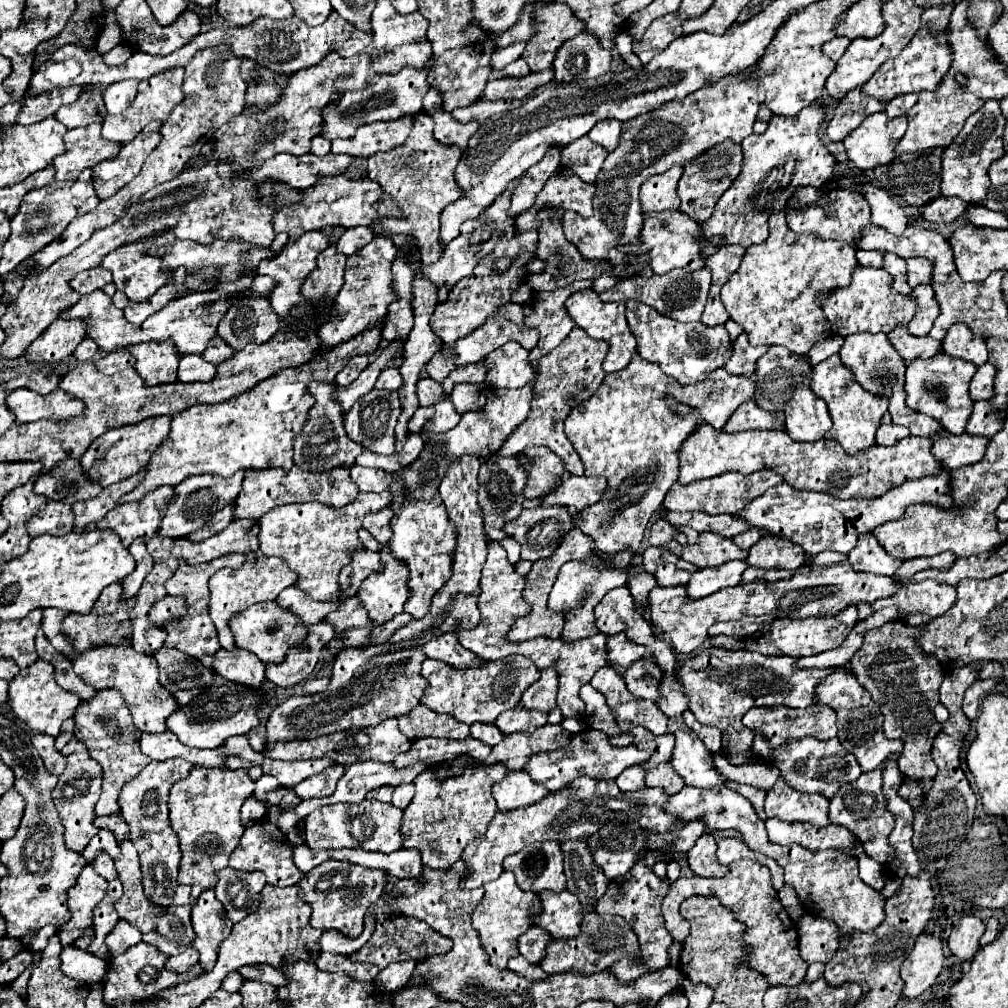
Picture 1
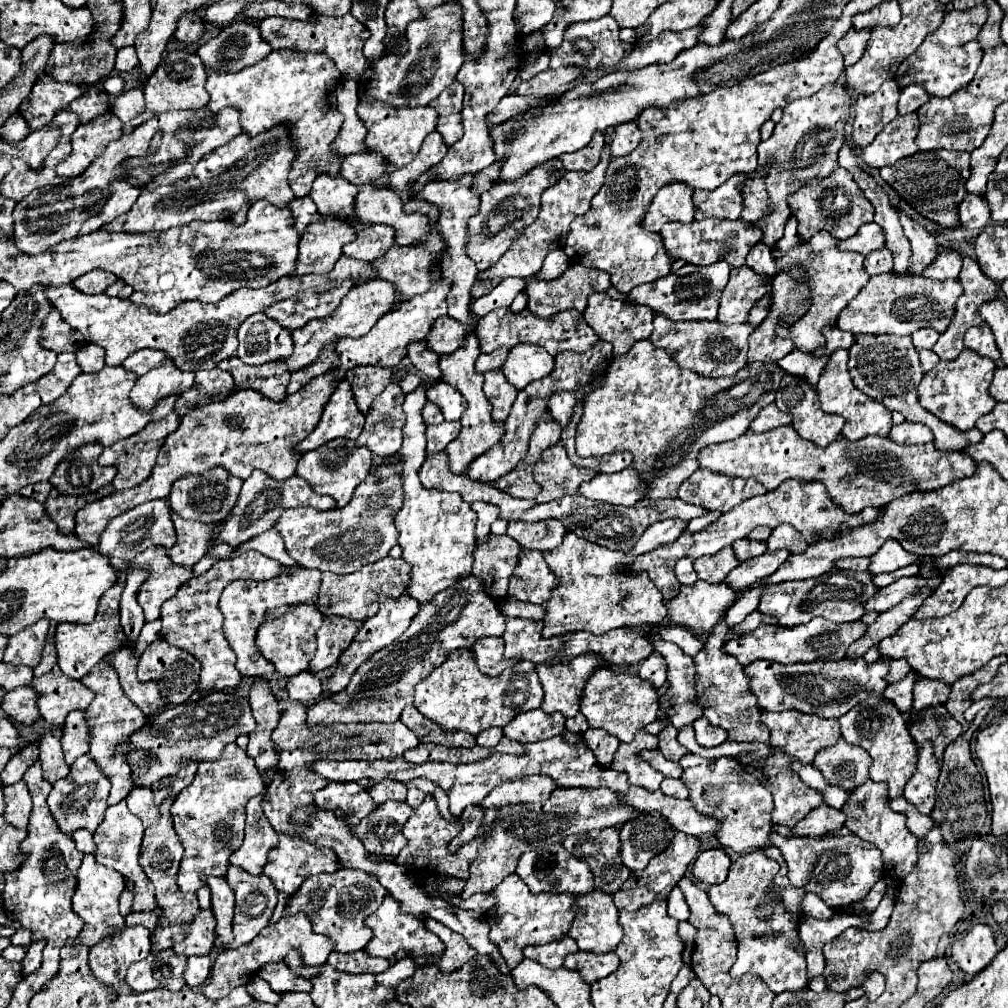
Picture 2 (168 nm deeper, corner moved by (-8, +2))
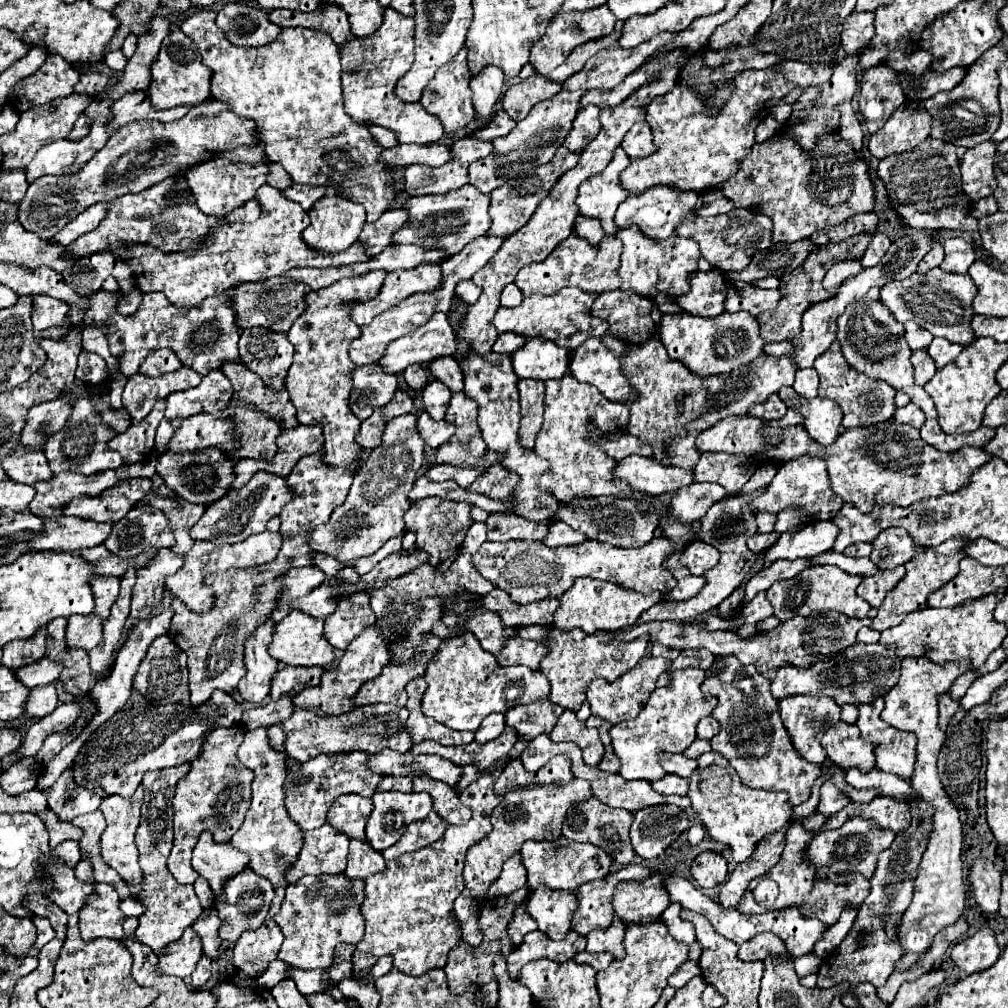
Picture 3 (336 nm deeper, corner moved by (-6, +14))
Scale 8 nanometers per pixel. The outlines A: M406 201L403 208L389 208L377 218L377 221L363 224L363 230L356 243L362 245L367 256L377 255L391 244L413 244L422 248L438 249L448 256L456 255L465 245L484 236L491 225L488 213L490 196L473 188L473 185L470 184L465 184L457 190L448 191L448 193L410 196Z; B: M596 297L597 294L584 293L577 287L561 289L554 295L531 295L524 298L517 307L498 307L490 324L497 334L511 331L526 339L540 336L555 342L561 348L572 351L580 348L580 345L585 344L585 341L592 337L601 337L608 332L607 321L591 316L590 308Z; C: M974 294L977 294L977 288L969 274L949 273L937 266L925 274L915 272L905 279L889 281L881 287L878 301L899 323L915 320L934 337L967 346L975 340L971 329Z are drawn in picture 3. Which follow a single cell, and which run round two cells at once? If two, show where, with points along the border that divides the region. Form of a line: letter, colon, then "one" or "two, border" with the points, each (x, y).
A: two, border (403, 208), (407, 213), (407, 219), (391, 236), (392, 243)
B: one
C: one

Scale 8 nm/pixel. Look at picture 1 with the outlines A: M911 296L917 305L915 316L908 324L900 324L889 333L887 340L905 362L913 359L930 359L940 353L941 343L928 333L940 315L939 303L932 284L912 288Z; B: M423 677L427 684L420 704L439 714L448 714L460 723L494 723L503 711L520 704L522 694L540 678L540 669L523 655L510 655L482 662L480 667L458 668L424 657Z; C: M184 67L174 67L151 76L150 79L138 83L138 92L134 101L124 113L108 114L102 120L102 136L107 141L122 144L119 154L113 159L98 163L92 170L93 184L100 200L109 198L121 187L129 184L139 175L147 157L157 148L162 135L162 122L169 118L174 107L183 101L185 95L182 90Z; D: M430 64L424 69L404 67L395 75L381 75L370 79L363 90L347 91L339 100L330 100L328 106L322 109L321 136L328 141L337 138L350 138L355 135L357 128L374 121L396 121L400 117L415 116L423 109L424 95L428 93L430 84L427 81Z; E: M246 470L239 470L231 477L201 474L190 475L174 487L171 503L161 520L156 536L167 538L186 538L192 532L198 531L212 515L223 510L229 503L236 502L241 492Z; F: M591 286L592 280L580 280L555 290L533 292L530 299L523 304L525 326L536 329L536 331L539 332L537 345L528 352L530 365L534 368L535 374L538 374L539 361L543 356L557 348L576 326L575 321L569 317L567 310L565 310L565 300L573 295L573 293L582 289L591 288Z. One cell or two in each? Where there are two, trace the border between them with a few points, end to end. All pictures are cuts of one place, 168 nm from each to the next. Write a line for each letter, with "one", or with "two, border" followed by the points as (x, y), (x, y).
A: two, border (908, 324), (907, 329), (913, 334), (927, 334)
B: one
C: two, border (161, 122), (150, 121), (133, 138), (122, 144)
D: one
E: one
F: one

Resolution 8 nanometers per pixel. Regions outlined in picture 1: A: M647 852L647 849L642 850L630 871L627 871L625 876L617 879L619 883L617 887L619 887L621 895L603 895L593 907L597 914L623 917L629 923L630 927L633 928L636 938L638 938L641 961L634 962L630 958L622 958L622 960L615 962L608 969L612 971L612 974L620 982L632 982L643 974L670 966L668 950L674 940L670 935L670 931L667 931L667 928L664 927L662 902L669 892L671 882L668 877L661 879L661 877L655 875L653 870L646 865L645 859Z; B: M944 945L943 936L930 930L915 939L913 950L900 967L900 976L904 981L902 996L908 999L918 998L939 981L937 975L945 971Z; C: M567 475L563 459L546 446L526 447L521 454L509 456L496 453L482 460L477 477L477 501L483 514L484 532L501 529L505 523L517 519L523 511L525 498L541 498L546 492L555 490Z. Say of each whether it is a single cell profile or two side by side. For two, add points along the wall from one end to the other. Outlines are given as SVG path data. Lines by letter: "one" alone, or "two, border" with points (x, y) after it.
A: one
B: one
C: two, border (520, 454), (520, 464), (527, 474), (523, 487), (523, 494), (526, 497)

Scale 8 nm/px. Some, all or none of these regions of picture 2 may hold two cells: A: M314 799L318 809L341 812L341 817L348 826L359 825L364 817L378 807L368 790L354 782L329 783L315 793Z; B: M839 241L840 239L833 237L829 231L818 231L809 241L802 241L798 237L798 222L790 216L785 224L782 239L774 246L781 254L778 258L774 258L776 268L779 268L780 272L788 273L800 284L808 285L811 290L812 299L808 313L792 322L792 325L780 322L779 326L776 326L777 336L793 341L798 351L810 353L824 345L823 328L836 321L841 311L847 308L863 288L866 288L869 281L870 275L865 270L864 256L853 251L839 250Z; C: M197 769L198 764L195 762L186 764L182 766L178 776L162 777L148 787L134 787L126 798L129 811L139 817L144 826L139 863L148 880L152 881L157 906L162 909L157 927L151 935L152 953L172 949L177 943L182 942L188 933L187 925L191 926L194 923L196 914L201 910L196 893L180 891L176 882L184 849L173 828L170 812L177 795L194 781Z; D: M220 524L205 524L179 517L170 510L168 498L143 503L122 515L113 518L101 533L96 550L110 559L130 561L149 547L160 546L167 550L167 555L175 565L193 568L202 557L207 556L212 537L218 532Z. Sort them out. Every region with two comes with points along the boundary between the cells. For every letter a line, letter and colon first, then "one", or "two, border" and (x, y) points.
A: one
B: one
C: one
D: two, border (170, 510), (170, 518), (174, 526), (176, 540), (174, 545), (167, 550)

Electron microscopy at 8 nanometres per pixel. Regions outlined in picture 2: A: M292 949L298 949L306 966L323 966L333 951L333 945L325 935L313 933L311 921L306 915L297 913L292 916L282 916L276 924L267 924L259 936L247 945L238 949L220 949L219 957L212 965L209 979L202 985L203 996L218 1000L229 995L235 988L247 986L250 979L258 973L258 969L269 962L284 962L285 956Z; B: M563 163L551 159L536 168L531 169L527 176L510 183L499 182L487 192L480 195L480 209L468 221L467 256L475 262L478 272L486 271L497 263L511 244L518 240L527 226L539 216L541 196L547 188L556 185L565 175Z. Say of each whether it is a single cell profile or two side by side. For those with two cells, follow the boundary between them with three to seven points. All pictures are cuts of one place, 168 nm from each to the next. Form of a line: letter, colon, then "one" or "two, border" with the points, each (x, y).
A: one
B: one

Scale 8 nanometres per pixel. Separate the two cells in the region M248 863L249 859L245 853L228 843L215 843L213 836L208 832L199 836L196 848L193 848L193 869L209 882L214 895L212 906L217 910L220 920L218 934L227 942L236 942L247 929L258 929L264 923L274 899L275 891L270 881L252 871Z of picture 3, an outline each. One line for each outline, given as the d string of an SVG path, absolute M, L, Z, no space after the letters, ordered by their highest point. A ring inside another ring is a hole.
M208 832L199 836L196 848L193 848L193 869L209 882L214 898L222 895L229 878L237 876L248 863L249 859L245 853L228 843L215 843Z
M246 867L237 873L237 876L229 878L222 895L214 898L212 906L217 910L220 920L218 931L222 940L236 942L240 935L247 929L258 929L263 924L269 912L275 891L266 877L257 875L250 867Z

